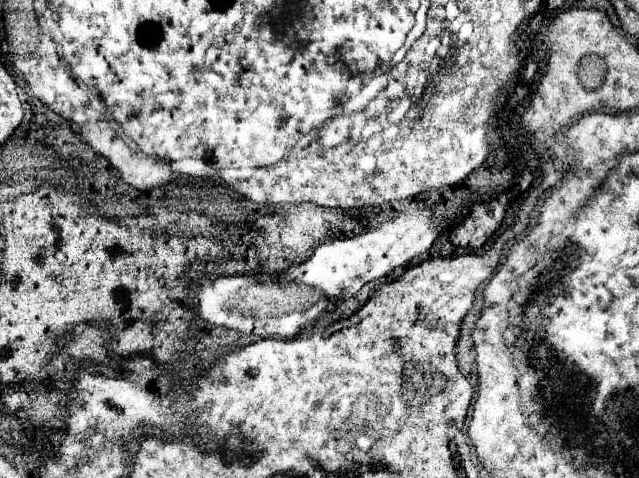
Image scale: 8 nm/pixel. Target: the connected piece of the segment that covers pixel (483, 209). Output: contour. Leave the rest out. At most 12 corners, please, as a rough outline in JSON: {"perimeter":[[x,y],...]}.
{"perimeter":[[506,196],[472,204],[466,220],[450,232],[462,248],[482,248],[502,226]]}

